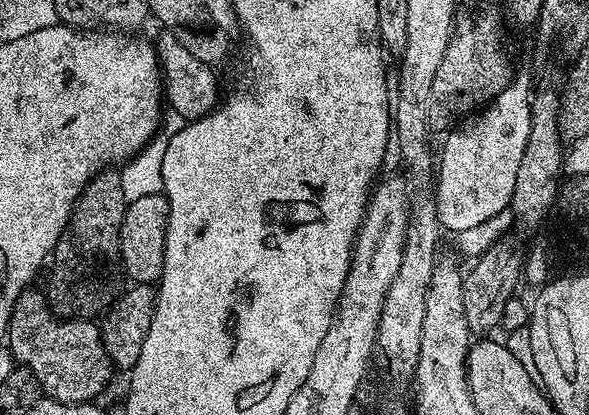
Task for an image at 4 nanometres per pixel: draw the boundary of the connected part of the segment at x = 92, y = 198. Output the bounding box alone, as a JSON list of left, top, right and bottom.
[47,169,127,319]

